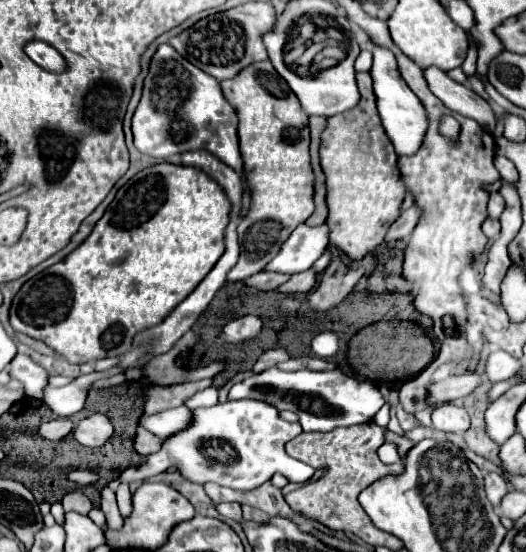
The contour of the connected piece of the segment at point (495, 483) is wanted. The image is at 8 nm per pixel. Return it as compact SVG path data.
M490 471L490 473L484 475L484 489L486 489L486 495L488 495L488 499L494 507L500 503L502 495L506 495L510 491L508 481L498 471Z

